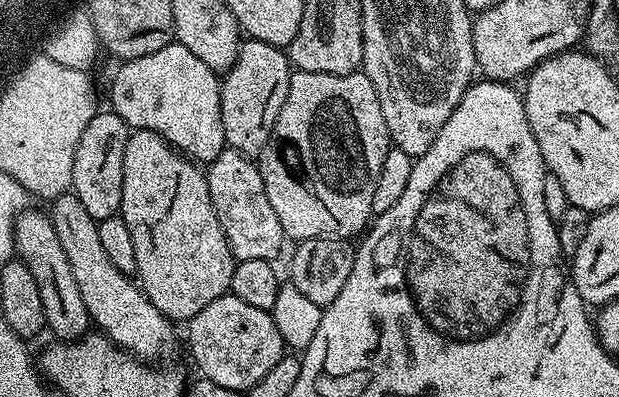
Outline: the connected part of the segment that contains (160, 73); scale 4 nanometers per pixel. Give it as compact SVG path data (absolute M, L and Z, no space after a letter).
M178 43L162 47L162 51L154 51L154 55L123 62L119 67L112 81L110 109L129 127L154 131L173 149L196 163L211 163L224 150L221 78L217 70L206 67L198 55Z

